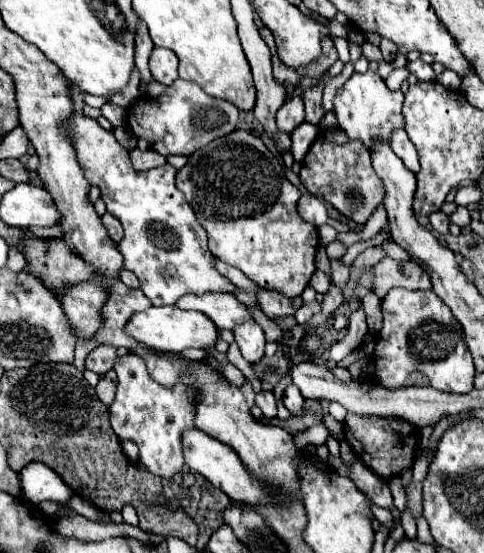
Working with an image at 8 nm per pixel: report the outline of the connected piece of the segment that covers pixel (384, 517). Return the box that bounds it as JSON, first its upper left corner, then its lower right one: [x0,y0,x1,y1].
[370,502,394,534]

